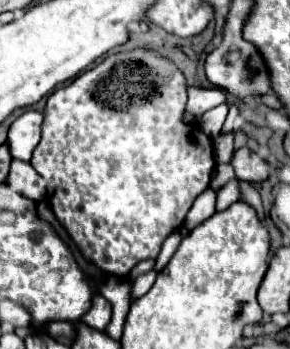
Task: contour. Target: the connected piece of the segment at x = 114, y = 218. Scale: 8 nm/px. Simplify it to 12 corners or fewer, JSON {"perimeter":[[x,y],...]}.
{"perimeter":[[157,49],[51,93],[31,165],[127,277],[209,187],[213,139]]}

